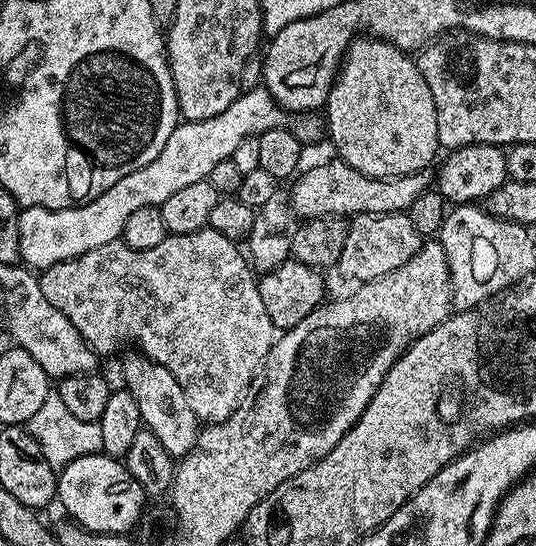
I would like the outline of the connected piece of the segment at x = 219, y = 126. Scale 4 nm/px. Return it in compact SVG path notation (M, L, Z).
M258 85L250 91L242 91L231 105L227 105L227 109L223 109L223 113L215 117L194 123L178 122L171 137L167 137L167 145L159 149L159 157L155 157L155 161L147 161L143 169L127 173L127 177L115 181L115 185L99 193L99 197L67 209L24 208L17 216L20 262L40 273L51 265L77 259L91 249L99 249L99 245L118 242L123 233L123 225L127 225L127 217L131 217L131 213L144 207L160 207L177 190L186 185L195 185L195 181L208 180L211 169L215 169L219 161L232 159L239 141L286 126L285 119L287 112L274 103L264 86Z

